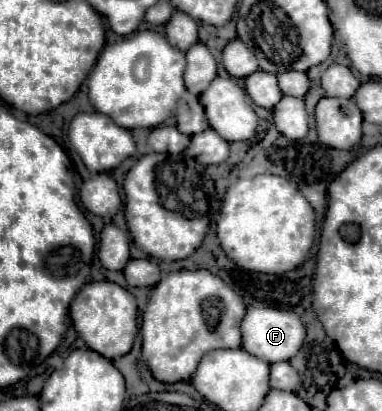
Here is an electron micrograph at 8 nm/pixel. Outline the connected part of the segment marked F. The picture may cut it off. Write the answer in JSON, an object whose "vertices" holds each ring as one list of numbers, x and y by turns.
{"vertices":[[249,308,247,316,243,318,241,332,243,332,243,348,269,364,291,360,305,342,305,328,299,316,295,316,295,312,279,308]]}

